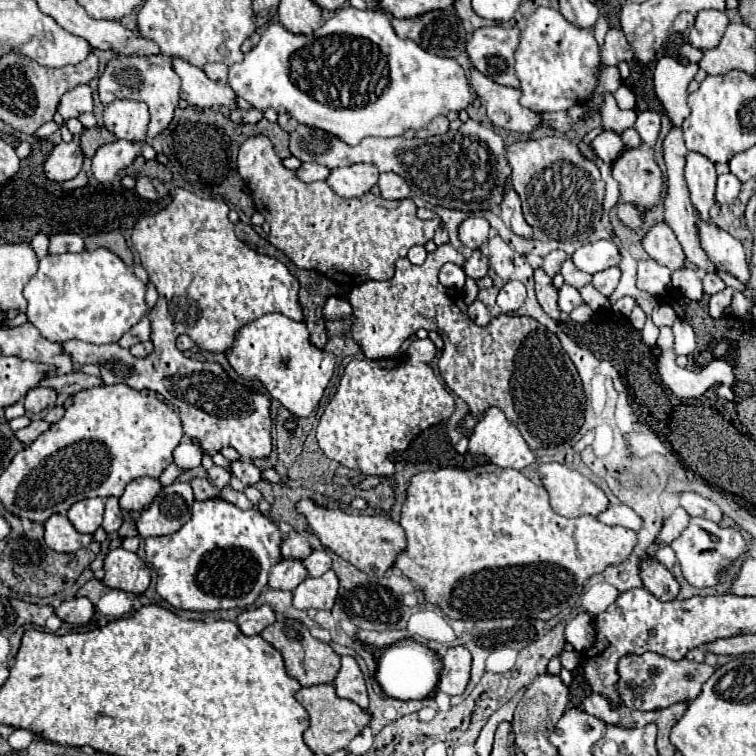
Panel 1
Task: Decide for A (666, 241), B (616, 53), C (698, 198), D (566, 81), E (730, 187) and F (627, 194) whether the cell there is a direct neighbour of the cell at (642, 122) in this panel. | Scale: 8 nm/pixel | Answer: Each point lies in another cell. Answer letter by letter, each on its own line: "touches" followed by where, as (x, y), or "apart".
A: apart
B: apart
C: apart
D: apart
E: apart
F: touches (647, 145)

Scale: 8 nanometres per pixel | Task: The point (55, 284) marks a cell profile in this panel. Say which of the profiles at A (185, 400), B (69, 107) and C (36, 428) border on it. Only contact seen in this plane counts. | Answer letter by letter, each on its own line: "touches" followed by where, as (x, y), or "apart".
A: touches (89, 342)
B: apart
C: apart

